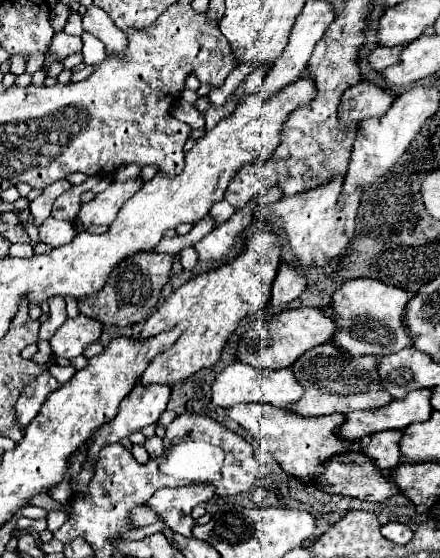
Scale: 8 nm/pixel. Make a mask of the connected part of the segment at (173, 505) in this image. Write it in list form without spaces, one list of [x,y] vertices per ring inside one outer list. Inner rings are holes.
[[[209,483],[175,487],[175,489],[159,489],[151,499],[149,507],[159,513],[159,517],[183,537],[193,537],[191,529],[195,527],[195,519],[191,517],[191,509],[199,503],[207,503],[215,497],[215,487]]]

